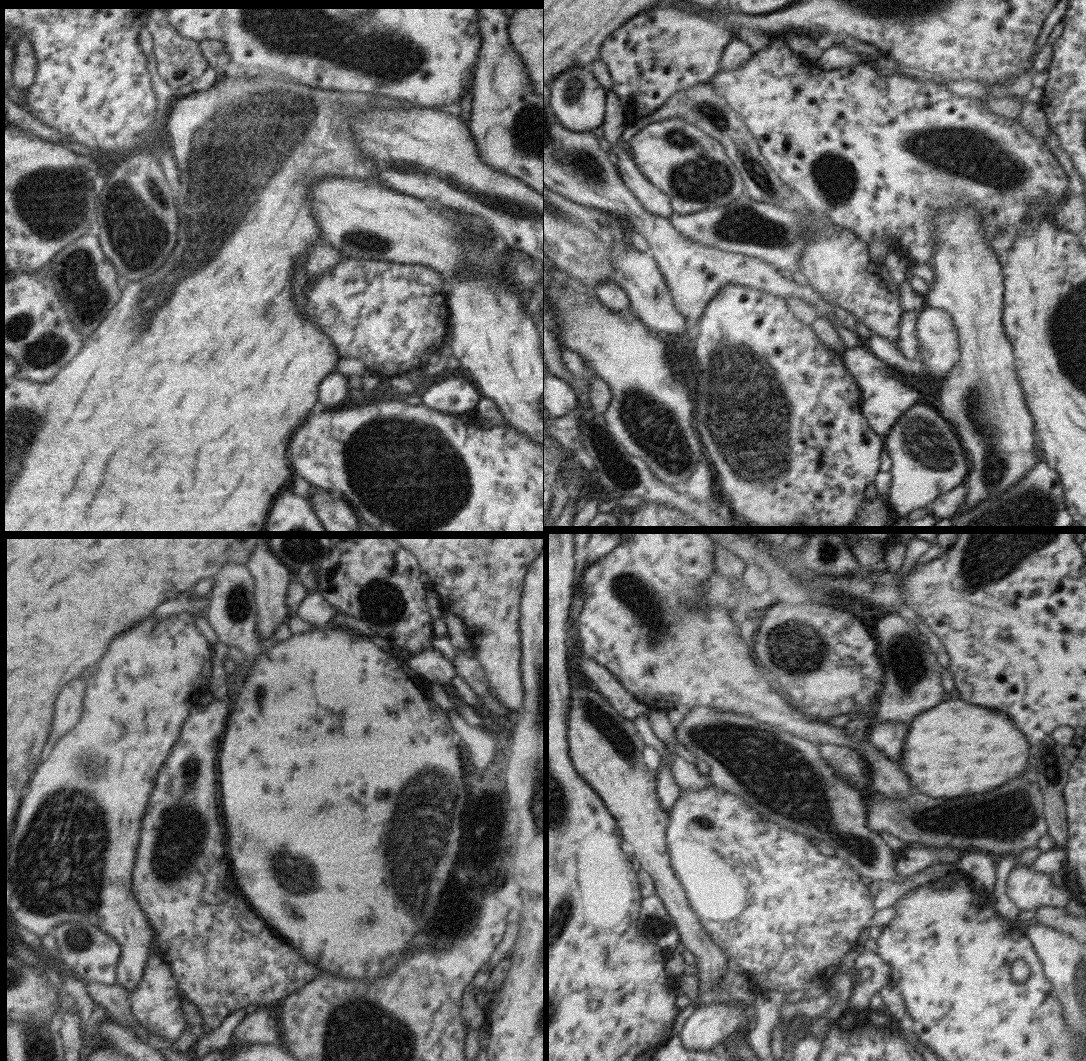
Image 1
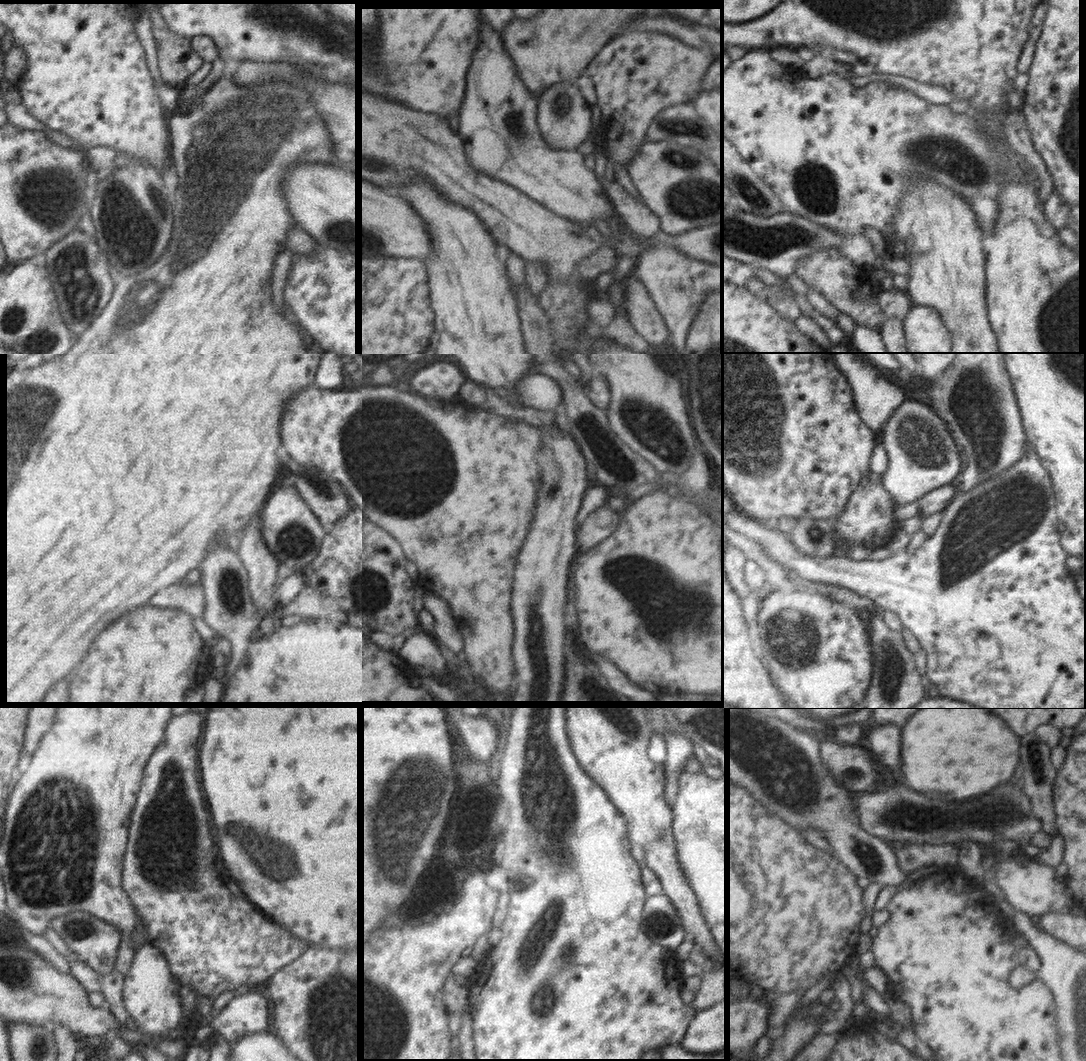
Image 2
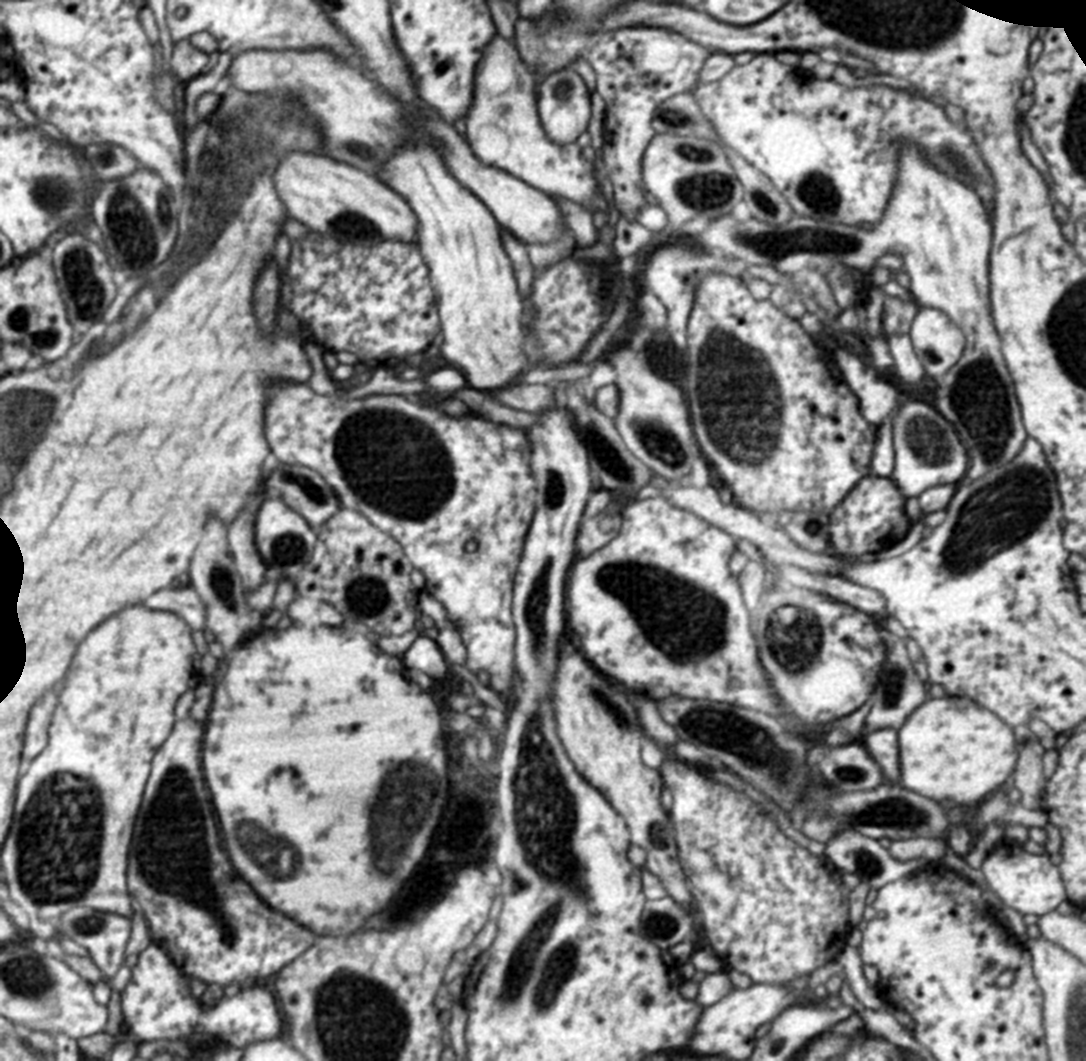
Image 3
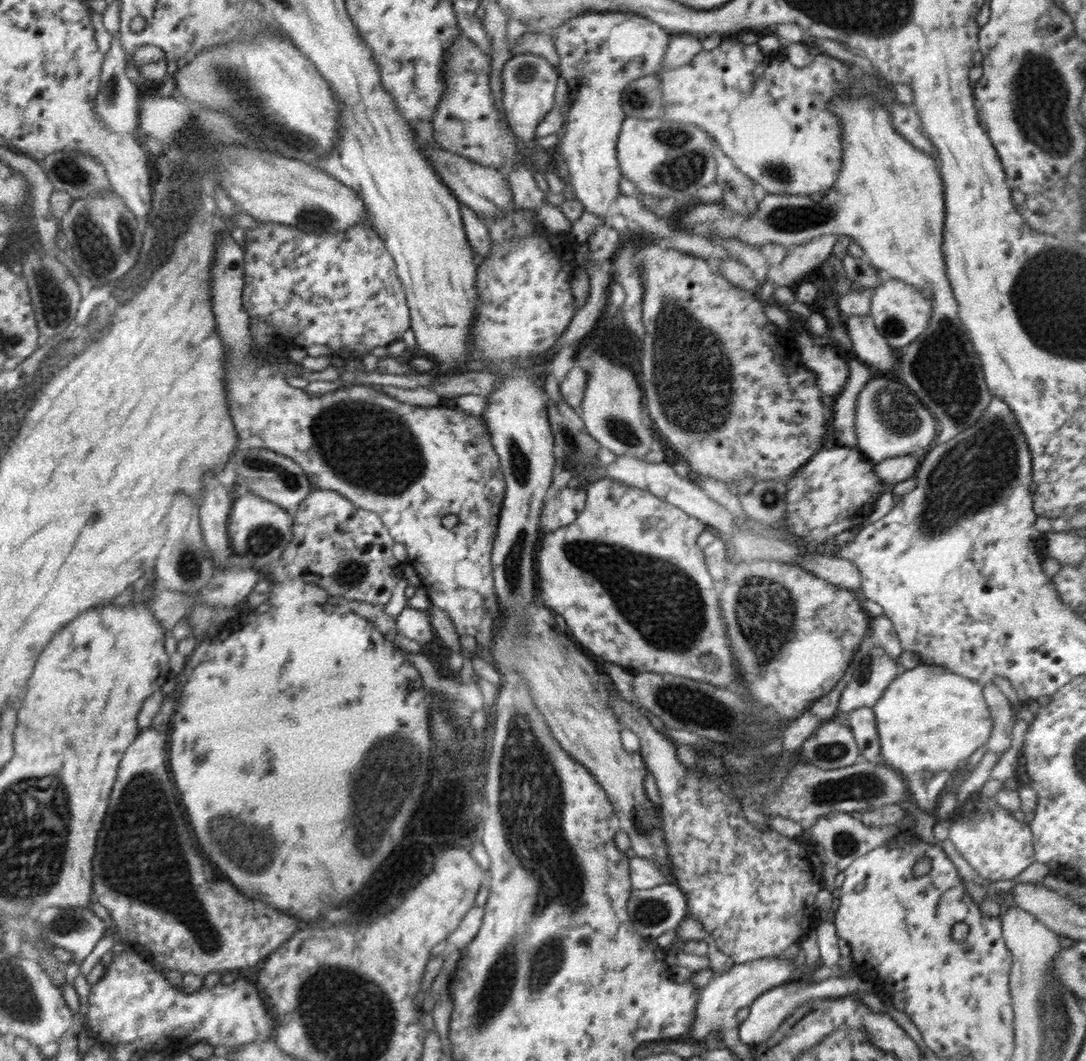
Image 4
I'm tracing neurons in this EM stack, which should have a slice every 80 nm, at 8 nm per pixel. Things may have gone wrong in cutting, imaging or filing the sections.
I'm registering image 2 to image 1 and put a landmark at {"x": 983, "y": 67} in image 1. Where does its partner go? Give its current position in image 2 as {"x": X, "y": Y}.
{"x": 965, "y": 72}

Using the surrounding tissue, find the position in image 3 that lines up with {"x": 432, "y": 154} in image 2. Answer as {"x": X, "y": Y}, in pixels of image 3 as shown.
{"x": 436, "y": 146}

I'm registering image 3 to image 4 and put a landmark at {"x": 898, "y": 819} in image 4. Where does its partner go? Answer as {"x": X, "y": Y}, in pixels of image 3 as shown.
{"x": 924, "y": 847}

